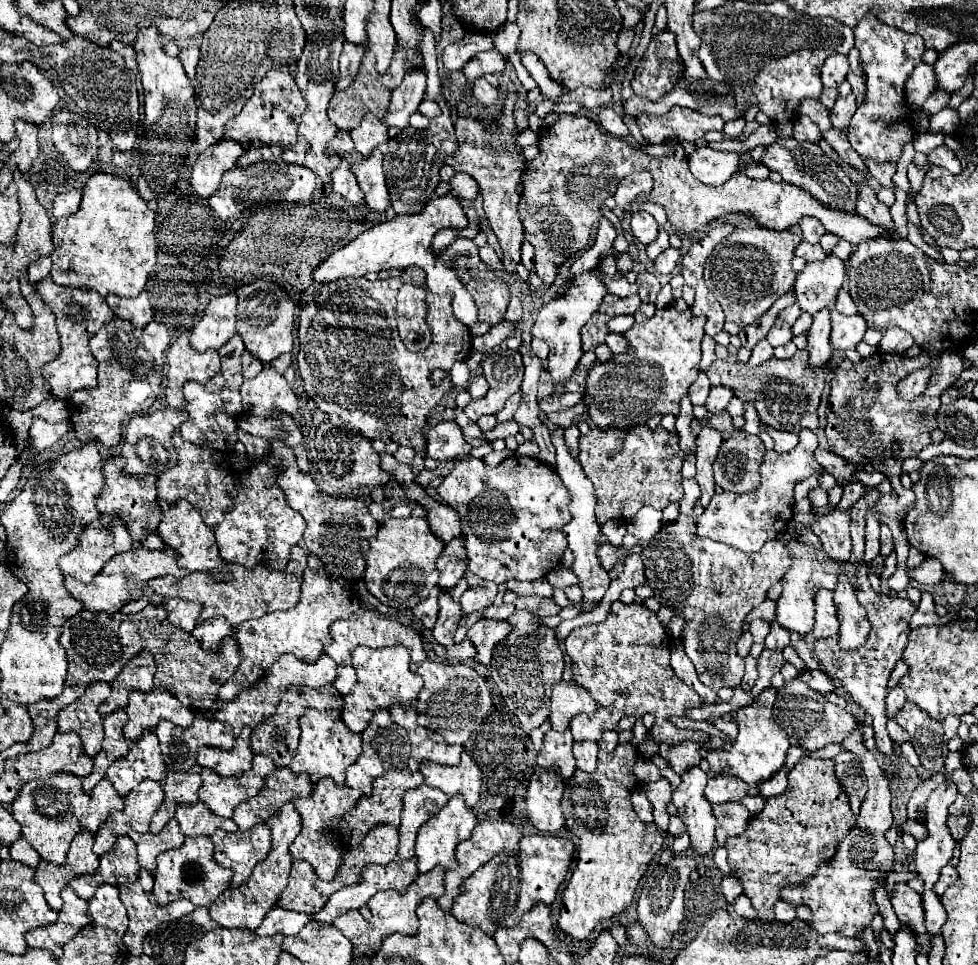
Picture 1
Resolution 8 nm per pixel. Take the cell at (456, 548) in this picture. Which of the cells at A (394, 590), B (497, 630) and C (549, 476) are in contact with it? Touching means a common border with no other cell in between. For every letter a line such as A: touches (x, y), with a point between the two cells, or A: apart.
A: touches (436, 565)
B: apart
C: touches (466, 550)

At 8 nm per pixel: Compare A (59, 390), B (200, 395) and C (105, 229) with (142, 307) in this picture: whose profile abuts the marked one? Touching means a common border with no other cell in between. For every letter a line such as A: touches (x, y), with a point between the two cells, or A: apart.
A: touches (109, 306)
B: apart
C: touches (127, 295)

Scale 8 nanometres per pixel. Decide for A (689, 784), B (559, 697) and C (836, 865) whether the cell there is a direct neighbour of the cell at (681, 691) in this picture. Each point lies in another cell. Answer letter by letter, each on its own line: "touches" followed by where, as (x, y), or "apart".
A: apart
B: touches (587, 690)
C: apart

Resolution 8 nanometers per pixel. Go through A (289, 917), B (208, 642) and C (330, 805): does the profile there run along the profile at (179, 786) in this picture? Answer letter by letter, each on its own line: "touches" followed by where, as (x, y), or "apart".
A: apart
B: apart
C: apart

